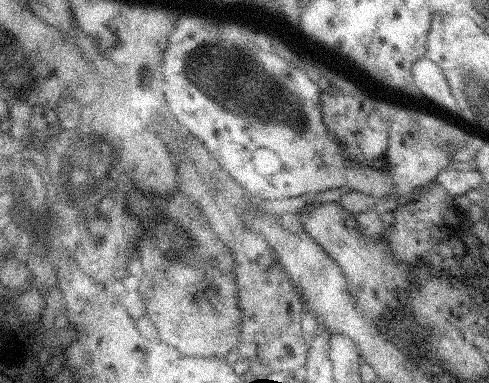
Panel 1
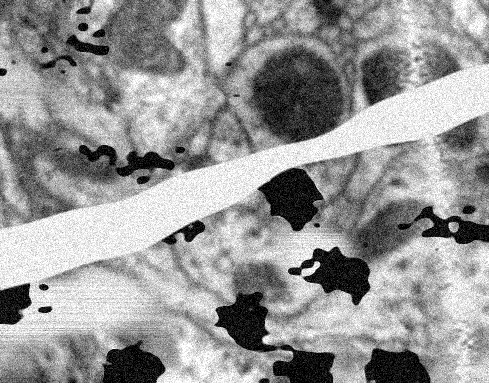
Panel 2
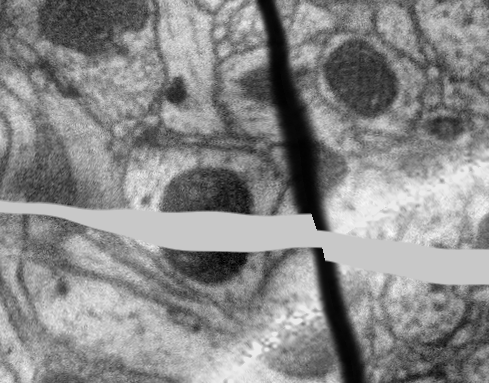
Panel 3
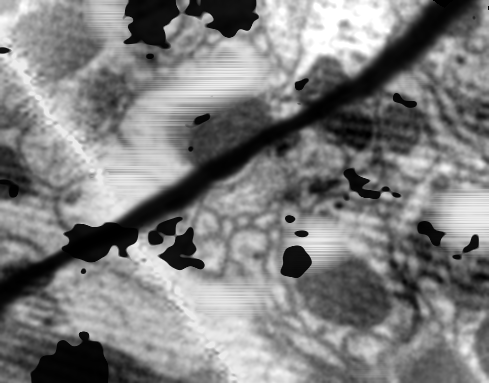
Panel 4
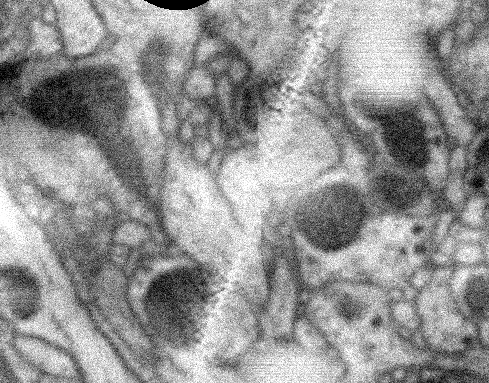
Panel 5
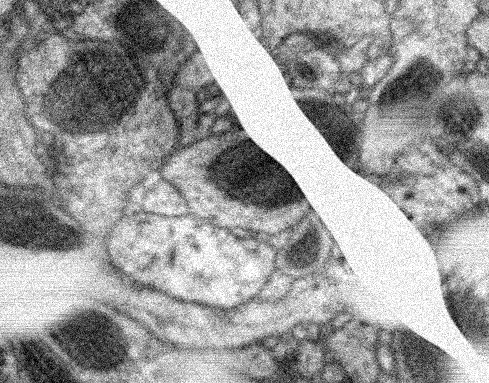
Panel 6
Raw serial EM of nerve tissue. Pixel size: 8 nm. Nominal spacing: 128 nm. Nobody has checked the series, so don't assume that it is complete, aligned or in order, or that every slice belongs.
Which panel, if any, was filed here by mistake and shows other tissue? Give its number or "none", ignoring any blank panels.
1

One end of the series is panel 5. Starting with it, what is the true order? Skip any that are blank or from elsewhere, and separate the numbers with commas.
5, 3, 2, 6, 4

